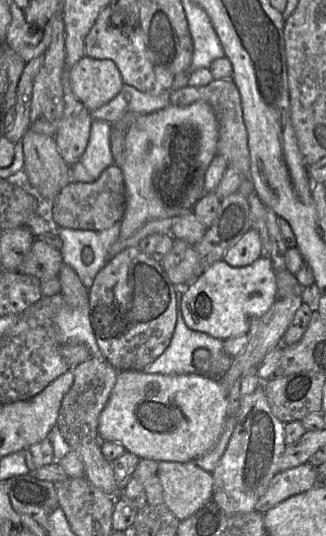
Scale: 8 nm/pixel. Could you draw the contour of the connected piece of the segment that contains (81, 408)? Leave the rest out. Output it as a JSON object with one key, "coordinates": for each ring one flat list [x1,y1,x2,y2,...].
{"coordinates":[[94,357,71,370,74,374,74,382,62,400,56,425,71,449,80,456,85,468,84,476,95,487,117,497,119,490,114,470,111,461,102,453,101,443,103,441,99,440,98,425,100,414,110,398,119,371,108,361]]}

